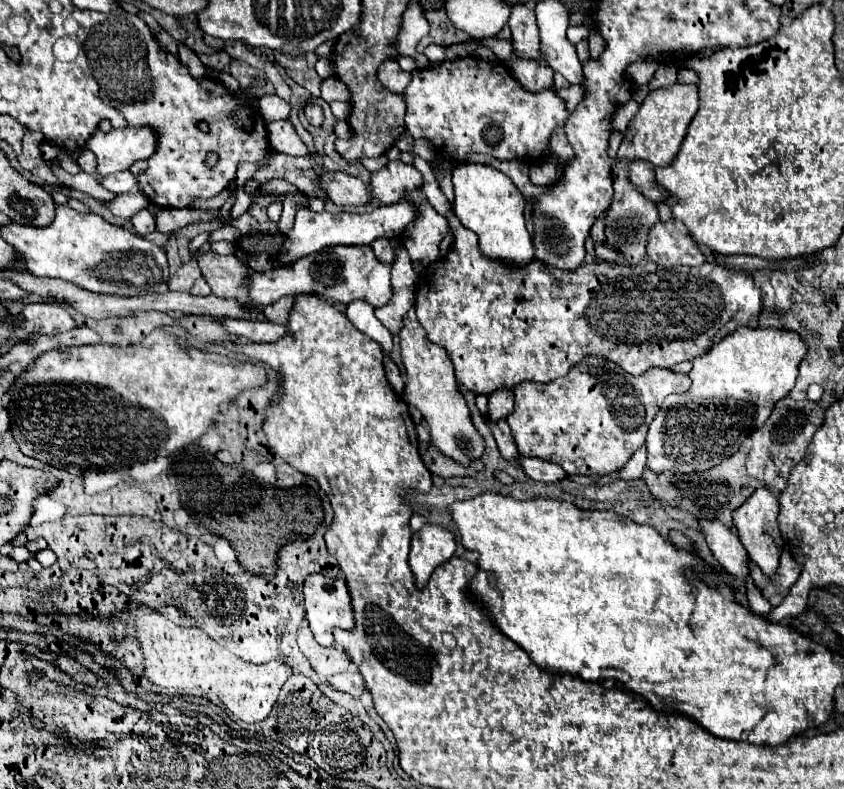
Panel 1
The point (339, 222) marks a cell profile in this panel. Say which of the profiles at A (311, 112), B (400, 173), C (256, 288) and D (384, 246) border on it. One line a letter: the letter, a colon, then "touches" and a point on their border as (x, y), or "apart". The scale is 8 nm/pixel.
A: apart
B: touches (390, 203)
C: touches (326, 247)
D: touches (379, 238)

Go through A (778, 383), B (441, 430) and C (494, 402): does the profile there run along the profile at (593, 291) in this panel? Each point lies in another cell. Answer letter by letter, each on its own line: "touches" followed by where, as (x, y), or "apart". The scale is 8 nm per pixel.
A: touches (724, 339)
B: touches (439, 345)
C: touches (500, 387)

